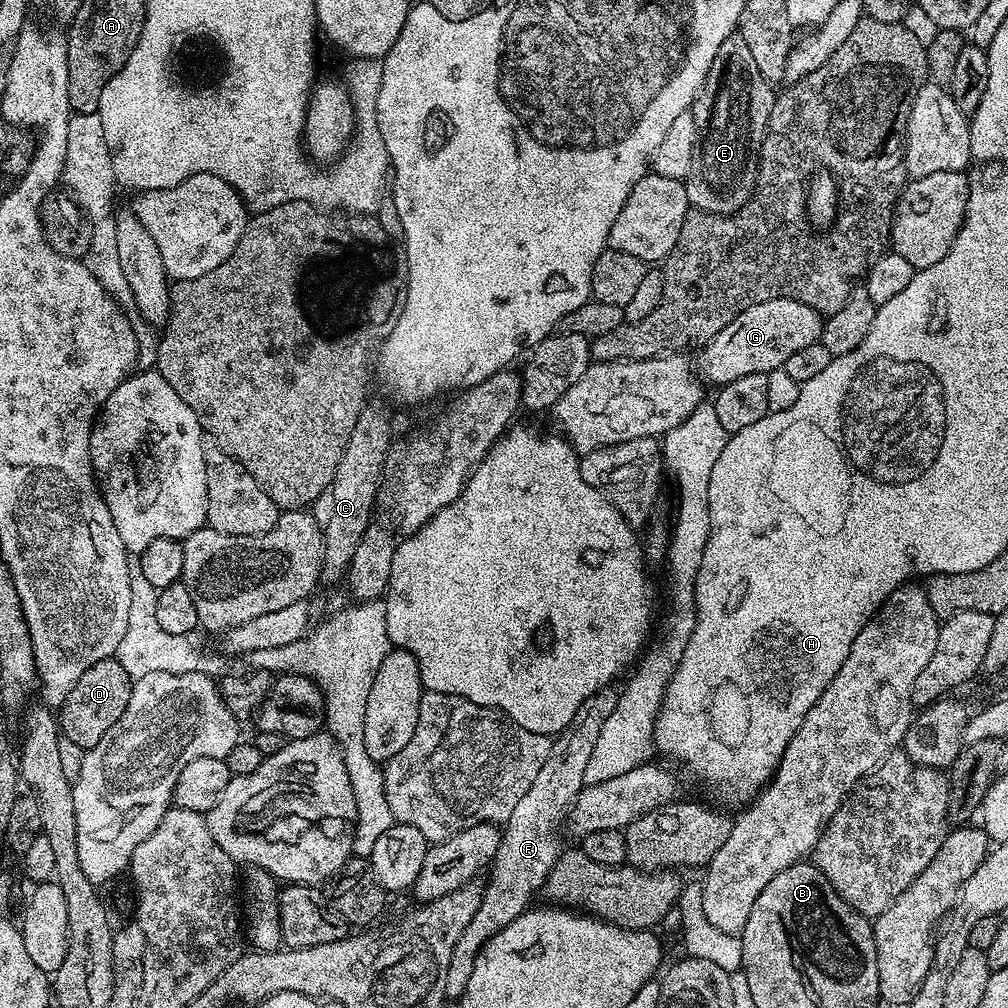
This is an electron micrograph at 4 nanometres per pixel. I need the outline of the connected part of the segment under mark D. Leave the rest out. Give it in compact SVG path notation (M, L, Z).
M109 658L102 662L94 662L78 682L74 682L74 690L66 694L66 702L58 708L58 728L63 739L74 742L74 746L90 749L102 742L102 734L122 718L126 711L126 702L130 702L133 677L119 664L119 659Z

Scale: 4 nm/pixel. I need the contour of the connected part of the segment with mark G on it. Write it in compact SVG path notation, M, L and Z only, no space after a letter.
M780 298L771 299L767 302L755 303L754 306L747 307L742 314L738 314L729 322L726 327L711 337L698 360L698 370L701 377L713 385L729 384L735 378L740 378L745 374L770 373L774 369L783 368L786 360L797 350L802 350L805 346L810 346L819 341L823 332L823 317L821 313L813 310L809 304L798 302L796 299Z

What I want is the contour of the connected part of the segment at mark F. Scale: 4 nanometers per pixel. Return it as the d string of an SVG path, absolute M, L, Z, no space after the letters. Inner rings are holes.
M612 686L601 688L595 696L589 698L581 706L578 714L574 714L571 722L552 740L550 758L546 758L542 770L538 770L538 778L534 778L530 790L526 790L526 794L522 794L522 799L518 801L518 806L514 806L514 814L510 814L510 818L504 821L500 833L498 854L492 859L490 871L487 873L487 876L489 875L488 885L485 883L482 888L484 893L482 902L478 906L478 910L475 911L474 918L470 918L466 930L462 930L462 934L458 934L458 942L454 942L454 954L450 954L450 970L446 970L446 990L444 991L445 997L449 1001L459 1001L460 995L466 990L466 982L470 982L470 974L474 974L476 955L484 949L486 942L490 942L490 938L494 938L494 934L498 934L498 930L502 930L507 924L514 922L514 918L518 918L523 912L528 911L533 903L532 895L535 892L537 895L543 889L550 870L554 870L554 866L559 862L562 851L560 832L562 836L568 811L575 804L578 794L586 787L584 782L586 766L590 763L590 754L598 743L598 734L602 734L602 722L606 722L606 718L610 718L610 714L614 714L618 695L617 689L614 689L615 687Z

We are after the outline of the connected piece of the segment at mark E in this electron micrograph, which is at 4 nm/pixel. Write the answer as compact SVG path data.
M733 34L718 46L718 54L706 74L706 82L696 95L690 109L696 123L696 149L694 162L686 181L688 203L697 212L709 212L712 216L730 216L740 211L756 190L756 179L760 169L760 151L764 135L768 133L770 114L774 110L777 93L773 85L762 78L758 65L750 54L746 42L738 34Z

